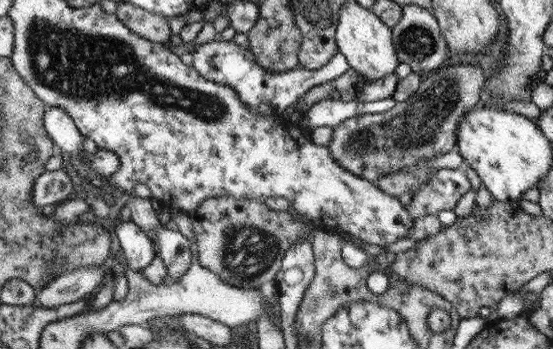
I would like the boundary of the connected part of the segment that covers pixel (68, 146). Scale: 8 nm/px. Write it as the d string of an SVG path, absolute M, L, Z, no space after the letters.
M47 106L44 113L44 127L48 135L71 159L81 159L84 135L78 130L71 116L59 106Z

